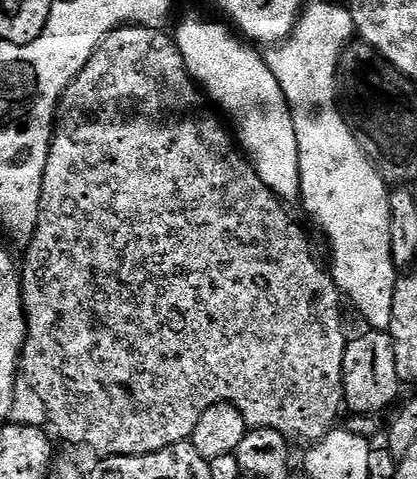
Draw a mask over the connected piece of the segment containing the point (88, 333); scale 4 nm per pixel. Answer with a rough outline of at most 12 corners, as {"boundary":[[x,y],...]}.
{"boundary":[[168,32],[57,105],[20,372],[98,458],[322,441],[341,290]]}

